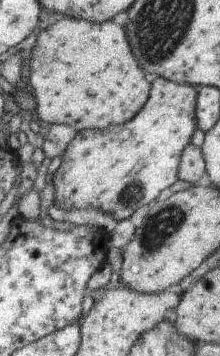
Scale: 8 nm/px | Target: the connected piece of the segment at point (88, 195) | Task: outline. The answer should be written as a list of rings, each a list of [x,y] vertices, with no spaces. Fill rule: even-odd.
[[[155,77],[151,97],[132,121],[111,125],[103,130],[88,129],[77,133],[61,157],[61,165],[53,174],[54,205],[63,211],[90,207],[102,209],[104,213],[110,213],[121,221],[128,219],[140,207],[148,205],[164,189],[172,187],[179,179],[179,167],[184,150],[199,130],[196,117],[197,89],[194,85],[180,85],[166,81],[164,77]]]

